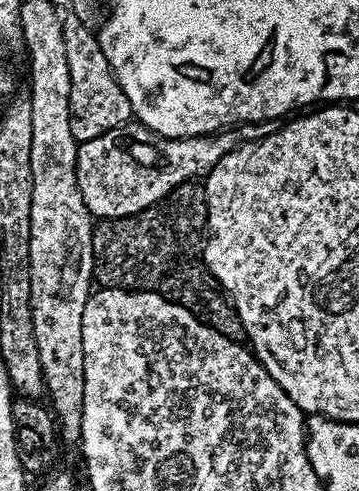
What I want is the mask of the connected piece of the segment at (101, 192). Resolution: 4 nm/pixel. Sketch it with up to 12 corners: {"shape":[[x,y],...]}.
{"shape":[[131,119],[79,144],[95,218],[133,217],[205,178],[255,121],[162,137]]}

